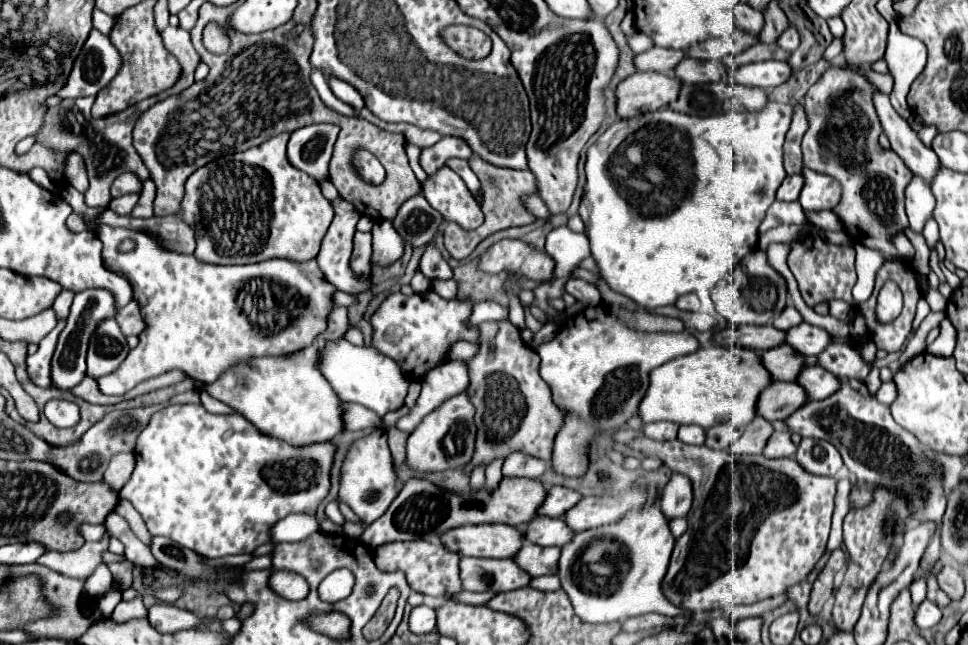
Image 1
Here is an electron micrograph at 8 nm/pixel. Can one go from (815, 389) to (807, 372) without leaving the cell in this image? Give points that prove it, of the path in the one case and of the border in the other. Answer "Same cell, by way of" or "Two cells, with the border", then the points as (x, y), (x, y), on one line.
Same cell, by way of (806, 382)

